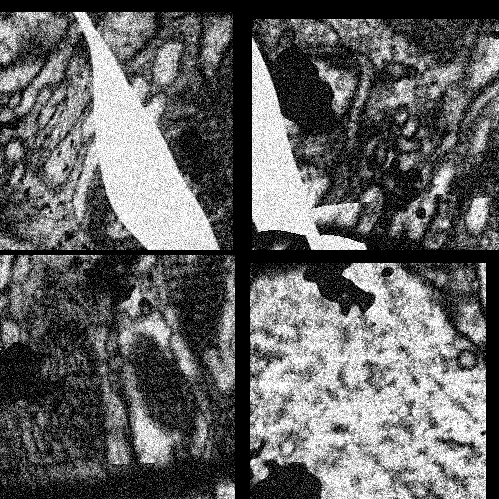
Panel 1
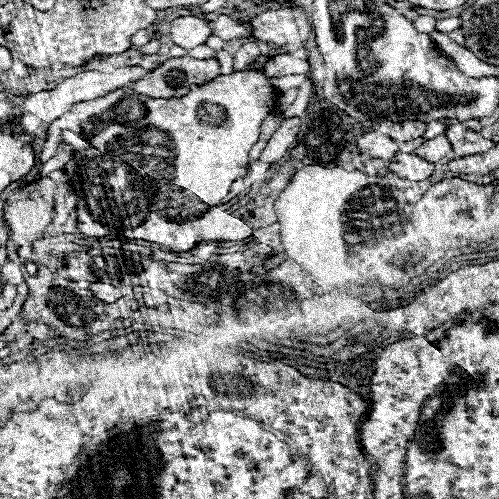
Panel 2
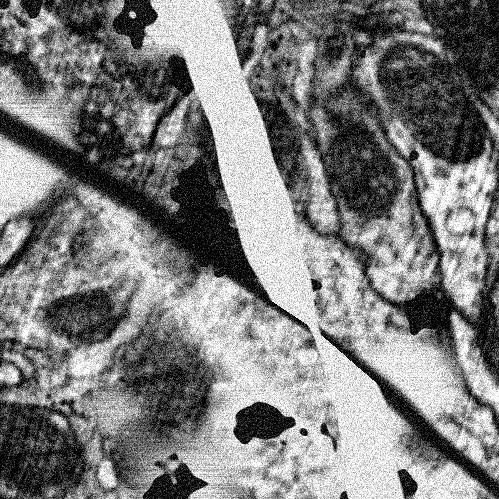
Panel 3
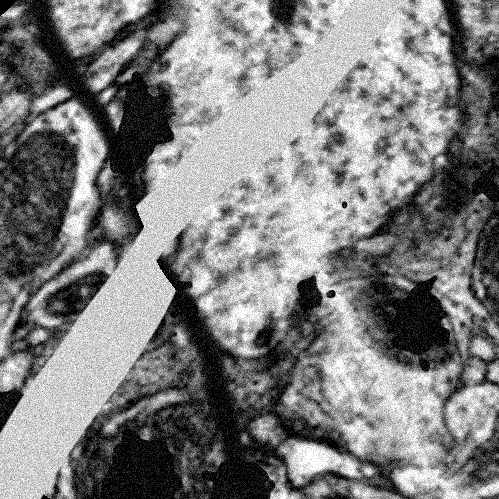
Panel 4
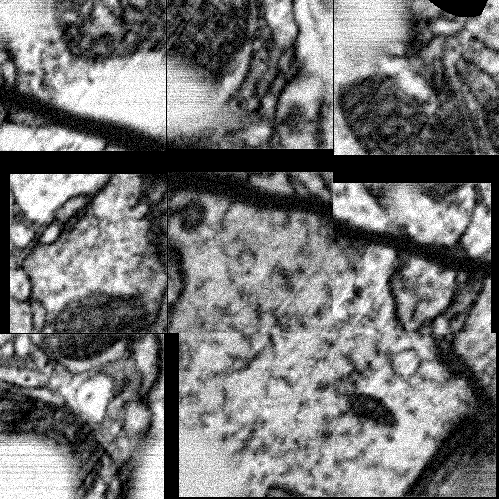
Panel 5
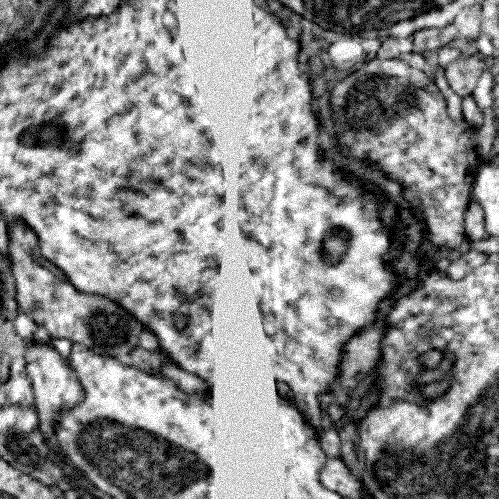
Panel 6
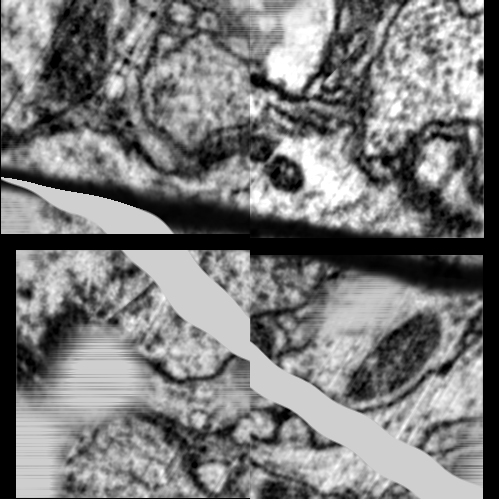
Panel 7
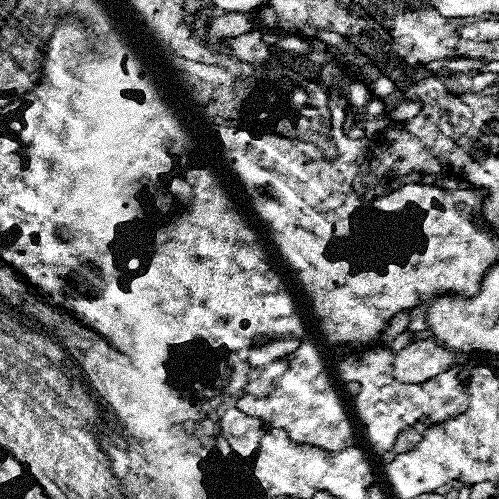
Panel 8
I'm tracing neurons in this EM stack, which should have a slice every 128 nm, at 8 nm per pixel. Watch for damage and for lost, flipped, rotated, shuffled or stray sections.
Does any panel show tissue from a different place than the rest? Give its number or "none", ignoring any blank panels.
2

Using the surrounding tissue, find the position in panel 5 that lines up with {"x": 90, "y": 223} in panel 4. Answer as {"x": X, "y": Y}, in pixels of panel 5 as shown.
{"x": 343, "y": 197}

